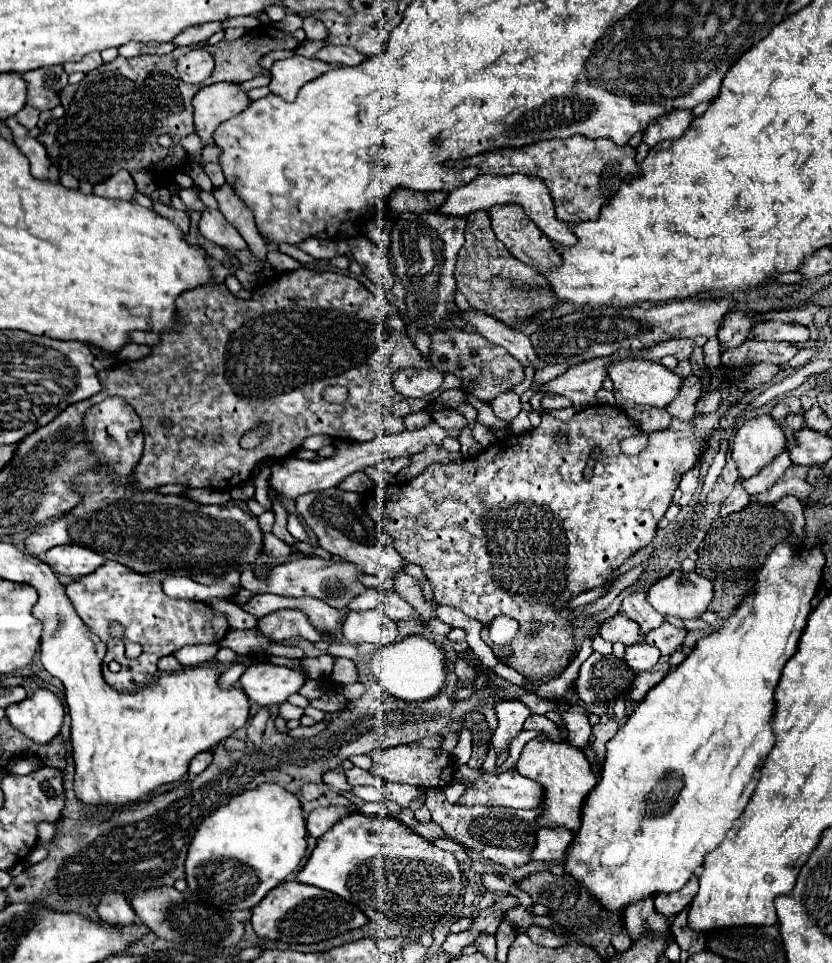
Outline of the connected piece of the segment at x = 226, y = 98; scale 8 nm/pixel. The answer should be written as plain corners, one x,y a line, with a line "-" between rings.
212,84
198,90
192,100
194,104
194,128
204,146
212,142
212,132
216,126
238,112
242,112
250,100
236,84

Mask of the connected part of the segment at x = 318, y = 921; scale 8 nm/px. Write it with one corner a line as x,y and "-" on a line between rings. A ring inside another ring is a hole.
282,882
270,890
262,902
252,908
252,928
264,940
280,940
288,944
312,944
348,930
360,928
368,918
350,902
342,900
332,892
324,892
316,886
306,886
300,882

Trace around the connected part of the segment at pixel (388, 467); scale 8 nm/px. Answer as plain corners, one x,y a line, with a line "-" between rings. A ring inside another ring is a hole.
392,458
392,460
386,460
384,464
378,464
378,466
390,474
398,474
400,468
404,468
408,464
410,464
410,458

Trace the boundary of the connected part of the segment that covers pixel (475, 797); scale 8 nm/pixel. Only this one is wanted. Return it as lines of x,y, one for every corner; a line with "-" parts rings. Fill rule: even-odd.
456,766
454,780
462,782
466,786
464,794
460,796
460,804
466,806
506,806
506,808
536,808
542,800
542,788
538,782
518,776
516,770
506,770
502,774
486,772
484,768
470,768
470,766

